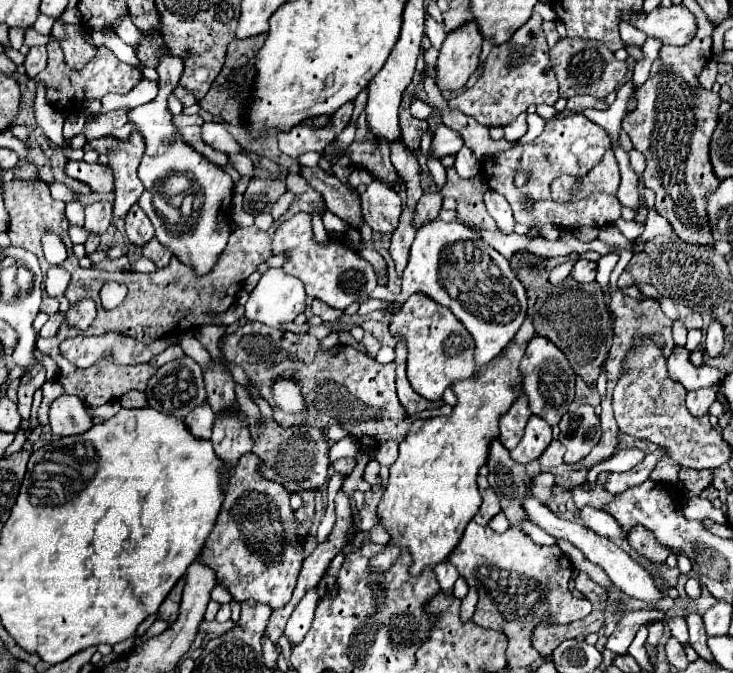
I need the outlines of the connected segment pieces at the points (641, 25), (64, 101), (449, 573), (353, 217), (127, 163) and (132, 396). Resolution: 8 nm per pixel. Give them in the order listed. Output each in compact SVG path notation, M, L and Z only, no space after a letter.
M684 5L656 7L650 13L622 13L620 23L630 23L664 45L686 45L696 33L696 19Z
M50 41L46 47L48 52L47 67L42 75L38 75L32 81L36 81L36 83L44 81L44 85L46 85L46 99L48 99L50 105L56 105L58 111L70 111L70 107L74 109L74 103L76 103L76 113L80 113L86 101L102 99L108 93L128 93L144 79L144 75L136 67L120 63L116 59L116 55L108 47L98 47L96 55L80 71L66 67L64 53L62 53L60 44L57 41Z
M444 561L440 563L438 567L434 567L434 573L438 577L438 583L440 583L440 589L444 591L452 591L456 579L458 579L458 571L450 565L450 561Z
M300 165L300 173L318 193L322 193L322 199L326 201L326 209L344 219L346 223L354 225L356 229L360 227L360 201L350 195L350 191L340 183L338 177L322 171L320 167L304 167Z
M132 133L128 139L120 141L114 137L102 137L87 142L83 151L95 150L99 154L108 155L108 165L114 171L116 177L116 201L114 201L114 213L118 217L124 217L128 209L138 201L142 195L142 181L136 175L136 169L140 165L142 153L144 153L144 141L140 133Z
M130 391L130 393L126 393L126 397L122 397L122 399L118 399L118 403L122 405L122 407L144 407L146 405L146 395L142 393L142 391Z

